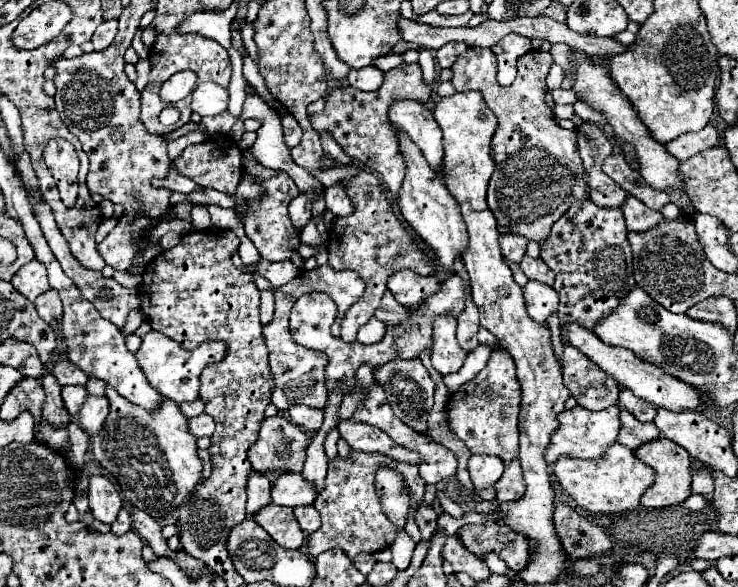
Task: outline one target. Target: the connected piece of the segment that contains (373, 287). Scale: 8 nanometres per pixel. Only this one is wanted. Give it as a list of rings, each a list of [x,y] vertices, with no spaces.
[[[359,171],[355,177],[339,181],[339,185],[345,189],[355,211],[345,217],[335,217],[331,231],[327,233],[327,253],[329,265],[335,267],[335,271],[351,269],[359,273],[359,277],[365,281],[363,297],[345,313],[341,323],[341,339],[355,341],[359,327],[365,325],[379,307],[381,297],[387,289],[387,279],[395,271],[411,269],[419,275],[431,275],[435,273],[435,267],[431,267],[431,259],[423,255],[423,251],[415,245],[415,237],[409,237],[409,231],[393,213],[393,207],[383,191],[381,181],[373,173]]]

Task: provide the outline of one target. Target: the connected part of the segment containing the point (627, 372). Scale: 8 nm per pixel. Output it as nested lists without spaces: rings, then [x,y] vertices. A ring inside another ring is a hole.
[[[569,325],[567,329],[561,331],[561,339],[563,343],[573,343],[579,351],[583,351],[591,361],[595,361],[603,371],[607,371],[609,375],[615,375],[615,379],[631,389],[637,397],[653,403],[655,407],[667,407],[667,409],[697,409],[701,405],[701,395],[695,387],[663,373],[659,367],[651,365],[651,363],[643,363],[641,359],[637,359],[631,351],[627,349],[619,349],[619,347],[609,347],[603,341],[599,341],[599,337],[593,331],[587,331],[579,325]]]

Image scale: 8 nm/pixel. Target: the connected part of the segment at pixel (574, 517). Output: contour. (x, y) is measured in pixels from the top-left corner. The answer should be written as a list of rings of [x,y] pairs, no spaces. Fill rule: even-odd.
[[[559,503],[553,513],[555,529],[571,559],[597,559],[610,554],[613,543],[607,531],[567,503]]]

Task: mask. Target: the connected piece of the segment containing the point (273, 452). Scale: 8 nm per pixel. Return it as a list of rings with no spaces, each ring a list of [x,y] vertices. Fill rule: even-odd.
[[[265,417],[257,441],[249,449],[249,461],[255,471],[279,467],[281,471],[301,471],[311,433],[299,429],[285,417]]]

